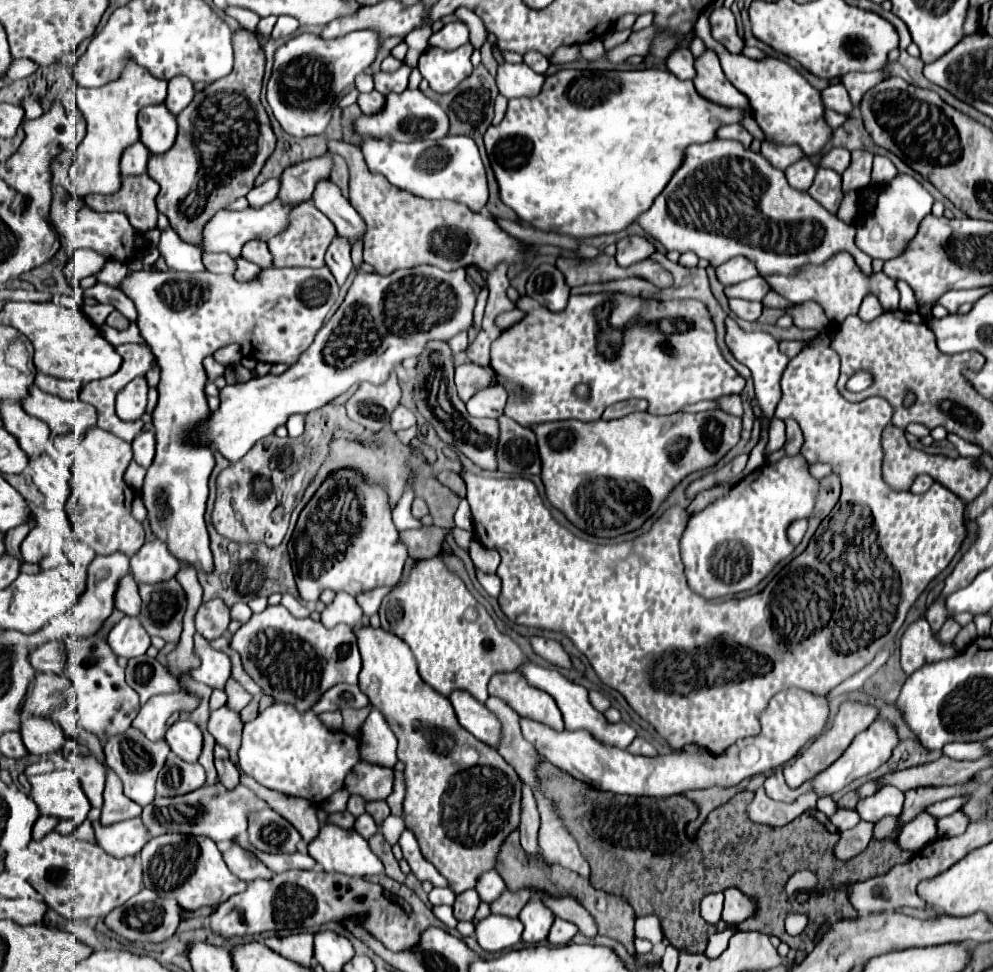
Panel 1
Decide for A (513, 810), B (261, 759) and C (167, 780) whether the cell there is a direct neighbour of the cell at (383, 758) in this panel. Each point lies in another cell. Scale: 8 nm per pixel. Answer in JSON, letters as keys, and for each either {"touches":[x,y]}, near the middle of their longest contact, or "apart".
{"A":{"touches":[391,729]},"B":{"touches":[359,749]},"C":"apart"}

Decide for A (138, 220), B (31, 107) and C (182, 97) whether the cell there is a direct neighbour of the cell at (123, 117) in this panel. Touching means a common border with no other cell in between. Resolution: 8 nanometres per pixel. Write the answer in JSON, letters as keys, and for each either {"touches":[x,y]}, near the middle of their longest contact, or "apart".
{"A":{"touches":[105,194]},"B":"apart","C":{"touches":[167,91]}}

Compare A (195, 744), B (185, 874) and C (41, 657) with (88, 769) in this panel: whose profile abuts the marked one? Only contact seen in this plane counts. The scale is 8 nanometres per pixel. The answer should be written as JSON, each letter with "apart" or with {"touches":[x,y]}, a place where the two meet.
{"A":"apart","B":"apart","C":"apart"}

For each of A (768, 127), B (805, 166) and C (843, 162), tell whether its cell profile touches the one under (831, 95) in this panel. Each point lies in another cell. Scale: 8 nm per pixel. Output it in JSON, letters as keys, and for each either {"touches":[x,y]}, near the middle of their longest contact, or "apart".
{"A":{"touches":[823,100]},"B":"apart","C":"apart"}

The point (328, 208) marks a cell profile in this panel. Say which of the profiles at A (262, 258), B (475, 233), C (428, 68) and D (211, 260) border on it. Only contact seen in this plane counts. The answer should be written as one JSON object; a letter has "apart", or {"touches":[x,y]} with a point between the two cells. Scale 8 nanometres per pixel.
{"A":"apart","B":{"touches":[361,218]},"C":"apart","D":"apart"}

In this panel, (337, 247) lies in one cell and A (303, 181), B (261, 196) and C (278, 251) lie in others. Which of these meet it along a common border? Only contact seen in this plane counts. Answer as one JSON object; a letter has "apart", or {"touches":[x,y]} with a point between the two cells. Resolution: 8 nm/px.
{"A":"apart","B":"apart","C":{"touches":[327,249]}}

